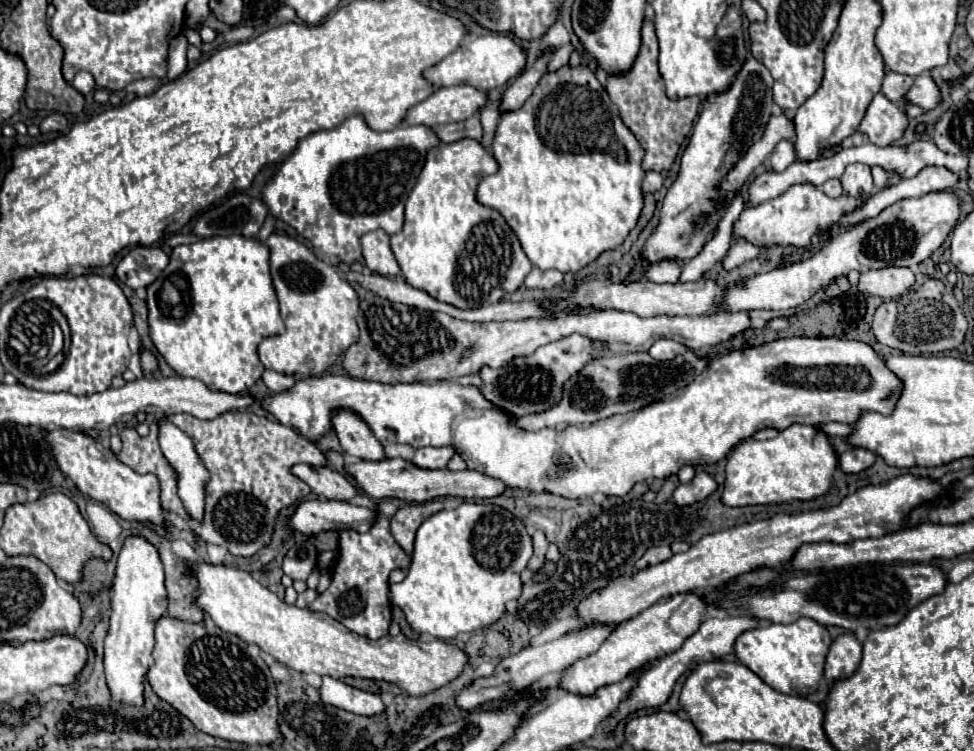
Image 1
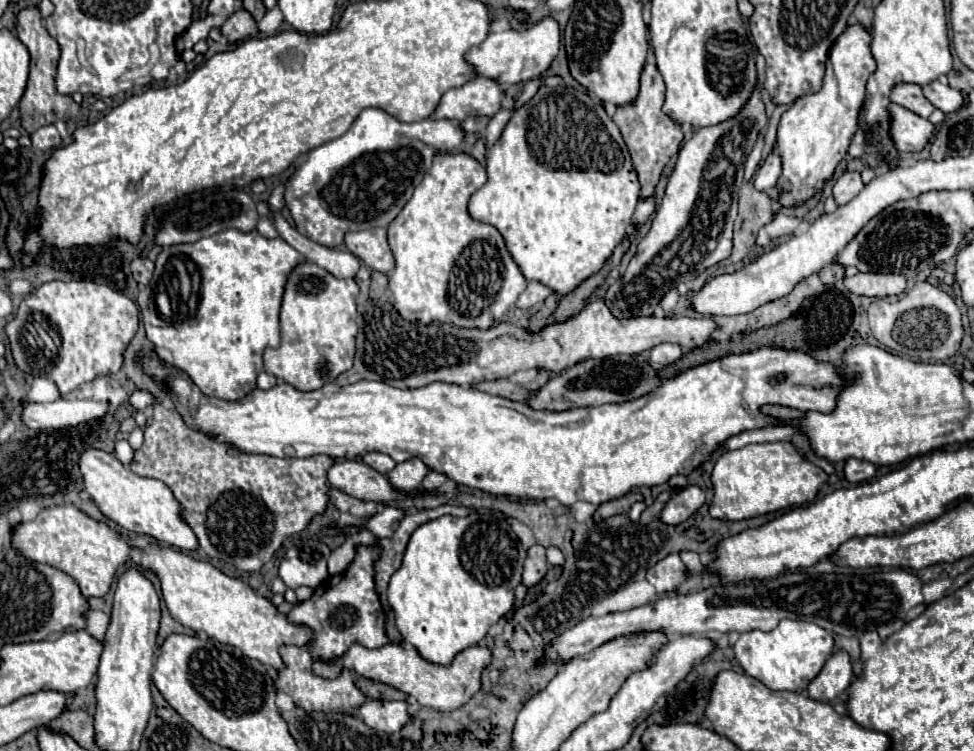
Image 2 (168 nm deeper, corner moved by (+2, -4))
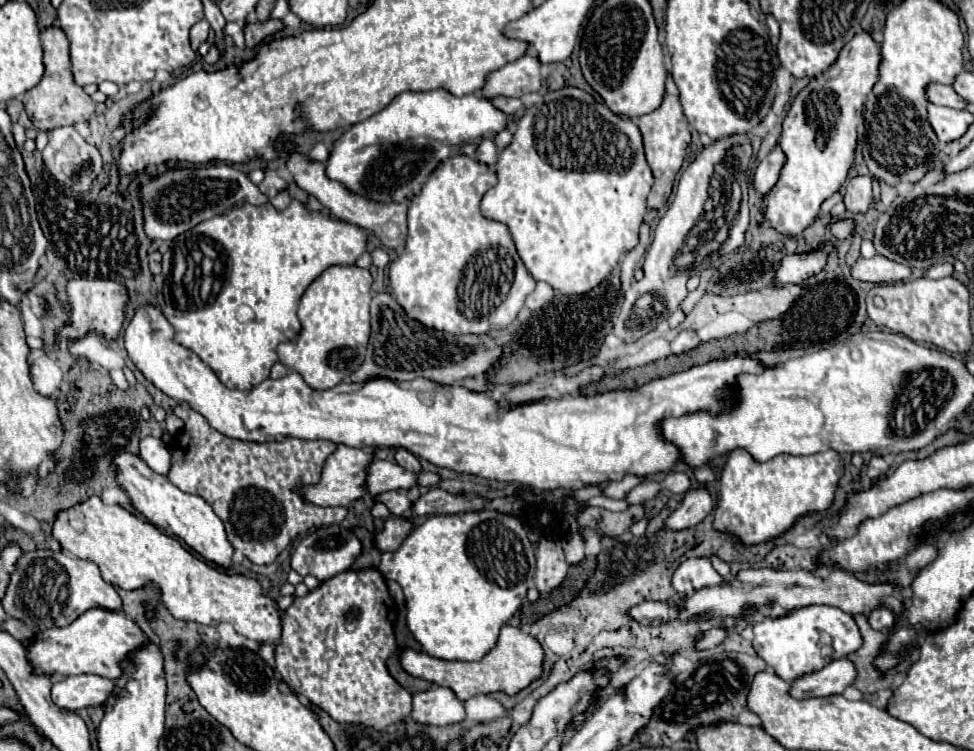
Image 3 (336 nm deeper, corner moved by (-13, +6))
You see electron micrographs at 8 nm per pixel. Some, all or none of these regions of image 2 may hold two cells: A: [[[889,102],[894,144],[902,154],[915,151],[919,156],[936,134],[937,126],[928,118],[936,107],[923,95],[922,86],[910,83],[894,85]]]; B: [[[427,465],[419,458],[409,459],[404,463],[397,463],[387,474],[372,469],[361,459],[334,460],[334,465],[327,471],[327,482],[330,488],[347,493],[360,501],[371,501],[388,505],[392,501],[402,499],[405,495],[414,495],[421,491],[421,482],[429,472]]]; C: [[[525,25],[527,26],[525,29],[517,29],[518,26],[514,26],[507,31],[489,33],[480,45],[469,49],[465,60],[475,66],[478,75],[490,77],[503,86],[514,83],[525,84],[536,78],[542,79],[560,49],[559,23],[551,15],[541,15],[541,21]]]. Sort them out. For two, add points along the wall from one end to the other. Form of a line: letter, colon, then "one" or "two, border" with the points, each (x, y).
A: two, border (891, 103), (900, 104), (927, 118)
B: two, border (385, 474), (384, 476), (388, 482), (404, 495)
C: one

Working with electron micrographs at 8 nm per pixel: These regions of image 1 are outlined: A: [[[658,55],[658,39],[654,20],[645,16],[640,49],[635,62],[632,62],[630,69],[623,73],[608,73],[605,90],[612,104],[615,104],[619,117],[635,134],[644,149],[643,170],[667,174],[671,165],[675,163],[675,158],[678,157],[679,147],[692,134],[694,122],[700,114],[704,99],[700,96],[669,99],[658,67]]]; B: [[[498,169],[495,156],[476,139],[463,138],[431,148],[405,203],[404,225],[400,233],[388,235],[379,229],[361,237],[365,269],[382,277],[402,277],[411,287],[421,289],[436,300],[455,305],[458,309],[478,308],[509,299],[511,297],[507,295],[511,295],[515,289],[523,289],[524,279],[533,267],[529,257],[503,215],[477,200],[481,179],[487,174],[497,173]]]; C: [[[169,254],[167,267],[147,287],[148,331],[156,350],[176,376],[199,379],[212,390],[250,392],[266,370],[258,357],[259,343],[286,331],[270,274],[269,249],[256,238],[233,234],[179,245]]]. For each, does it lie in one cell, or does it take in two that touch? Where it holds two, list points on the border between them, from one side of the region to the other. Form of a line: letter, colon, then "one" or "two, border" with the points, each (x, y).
A: one
B: two, border (390, 235), (390, 250), (398, 264), (401, 276)
C: one

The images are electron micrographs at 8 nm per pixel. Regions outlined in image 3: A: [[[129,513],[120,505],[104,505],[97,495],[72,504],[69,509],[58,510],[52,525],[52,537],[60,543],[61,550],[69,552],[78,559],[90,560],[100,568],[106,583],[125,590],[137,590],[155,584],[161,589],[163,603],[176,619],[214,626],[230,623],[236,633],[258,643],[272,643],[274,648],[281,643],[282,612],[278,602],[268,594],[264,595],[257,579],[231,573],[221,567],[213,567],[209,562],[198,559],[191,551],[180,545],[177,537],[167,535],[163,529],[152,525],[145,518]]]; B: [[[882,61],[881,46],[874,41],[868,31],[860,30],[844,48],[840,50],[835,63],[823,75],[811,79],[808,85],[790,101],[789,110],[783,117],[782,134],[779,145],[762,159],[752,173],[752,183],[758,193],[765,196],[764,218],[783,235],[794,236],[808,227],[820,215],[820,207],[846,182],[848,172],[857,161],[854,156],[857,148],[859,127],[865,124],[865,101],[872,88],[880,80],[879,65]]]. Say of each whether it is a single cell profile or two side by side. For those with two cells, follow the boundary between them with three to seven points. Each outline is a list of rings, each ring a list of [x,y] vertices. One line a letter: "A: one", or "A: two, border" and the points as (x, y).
A: one
B: two, border (779, 145), (785, 155), (785, 162), (779, 171), (777, 181), (765, 196)

